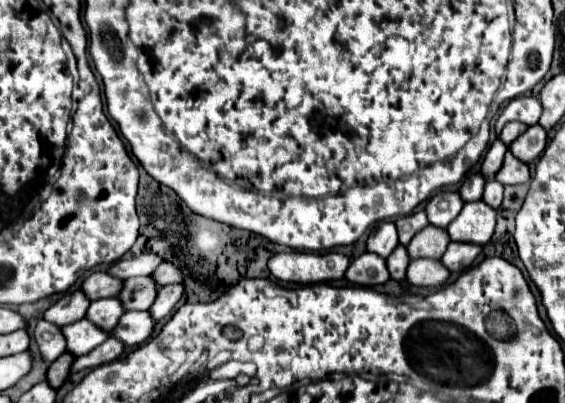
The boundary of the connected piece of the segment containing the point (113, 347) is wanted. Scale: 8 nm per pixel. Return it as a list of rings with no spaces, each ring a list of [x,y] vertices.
[[[106,339],[106,343],[98,345],[94,351],[90,351],[88,355],[82,355],[78,359],[74,359],[70,373],[78,373],[78,371],[86,371],[86,369],[94,369],[98,365],[116,361],[124,351],[124,345],[118,339]]]

